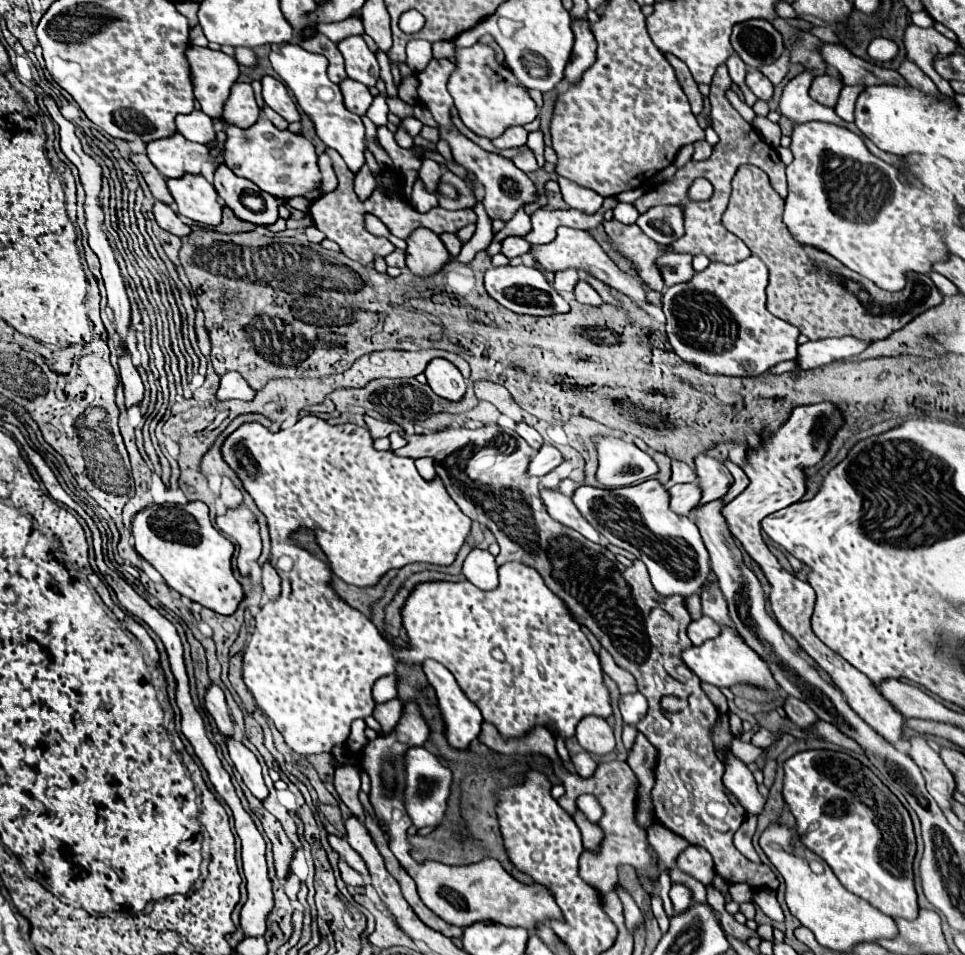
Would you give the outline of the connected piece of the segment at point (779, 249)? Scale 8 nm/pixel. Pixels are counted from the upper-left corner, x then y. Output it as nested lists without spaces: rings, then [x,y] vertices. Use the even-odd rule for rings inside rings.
[[[741,166],[733,178],[733,192],[731,192],[729,206],[727,206],[721,222],[725,224],[725,228],[731,234],[735,234],[739,240],[745,242],[745,246],[751,250],[753,256],[757,256],[765,262],[765,266],[769,270],[767,310],[773,316],[793,324],[809,340],[843,338],[843,336],[853,336],[867,344],[875,342],[875,340],[885,340],[895,330],[901,330],[905,324],[909,324],[913,318],[917,318],[925,310],[941,304],[943,298],[941,298],[939,290],[935,288],[931,278],[925,274],[909,274],[905,290],[885,292],[885,290],[877,288],[871,280],[865,280],[857,272],[851,272],[845,266],[841,266],[841,262],[837,262],[829,254],[825,254],[821,250],[813,250],[811,246],[801,246],[801,244],[793,242],[793,238],[789,236],[789,230],[781,222],[783,206],[785,206],[783,198],[779,198],[779,194],[771,188],[769,178],[763,170],[759,170],[755,166]]]

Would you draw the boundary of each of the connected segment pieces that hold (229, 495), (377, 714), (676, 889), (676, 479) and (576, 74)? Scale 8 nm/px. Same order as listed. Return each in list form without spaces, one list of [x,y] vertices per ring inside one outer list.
[[[227,476],[223,478],[223,484],[221,484],[221,500],[225,506],[239,506],[239,502],[243,502],[241,490]]]
[[[389,700],[385,704],[375,706],[373,718],[377,718],[377,722],[383,726],[385,734],[387,734],[391,728],[395,728],[395,724],[397,724],[397,720],[401,716],[401,710],[403,710],[401,700]]]
[[[673,884],[671,892],[669,892],[669,898],[671,898],[673,908],[675,908],[677,914],[685,912],[691,906],[691,892],[683,884]]]
[[[673,460],[673,474],[669,478],[669,484],[665,484],[665,486],[671,486],[671,484],[687,484],[687,482],[695,482],[695,480],[697,480],[697,474],[685,462]]]
[[[573,20],[571,28],[575,32],[575,44],[571,60],[565,68],[565,80],[569,84],[577,82],[585,72],[585,68],[589,68],[595,62],[595,48],[597,48],[589,20]]]

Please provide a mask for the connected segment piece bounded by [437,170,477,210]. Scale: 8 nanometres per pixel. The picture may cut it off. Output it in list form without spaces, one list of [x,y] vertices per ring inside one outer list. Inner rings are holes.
[[[447,170],[447,172],[441,176],[441,180],[453,184],[453,186],[457,188],[457,192],[459,192],[459,198],[455,198],[455,200],[445,198],[445,196],[439,196],[437,200],[439,200],[439,206],[441,206],[441,208],[447,208],[447,210],[461,210],[461,208],[473,208],[473,206],[477,204],[475,196],[473,196],[473,190],[471,190],[461,178],[457,178],[455,174],[451,174],[451,172]]]

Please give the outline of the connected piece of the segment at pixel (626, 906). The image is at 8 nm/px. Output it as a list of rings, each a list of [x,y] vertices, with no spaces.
[[[617,884],[617,886],[615,886],[615,892],[617,892],[617,896],[619,896],[621,904],[623,904],[623,910],[625,910],[625,924],[627,924],[627,928],[633,932],[635,926],[643,924],[643,914],[641,914],[641,910],[637,908],[637,904],[633,902],[633,898],[627,894],[625,888],[621,888],[621,886]]]

